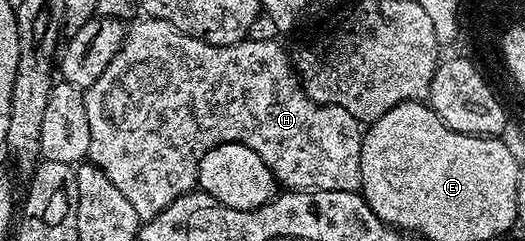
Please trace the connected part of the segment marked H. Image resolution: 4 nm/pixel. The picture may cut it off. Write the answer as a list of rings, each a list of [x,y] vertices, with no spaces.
[[[156,17],[143,19],[136,26],[127,30],[123,45],[110,59],[104,73],[88,89],[84,90],[84,102],[86,103],[86,120],[90,123],[90,147],[87,160],[98,166],[104,172],[106,179],[126,195],[130,207],[141,219],[157,217],[174,199],[193,192],[197,188],[196,173],[200,170],[200,160],[219,145],[226,143],[238,143],[250,147],[270,167],[270,171],[276,177],[281,186],[293,189],[343,189],[360,180],[360,146],[362,144],[362,125],[346,111],[337,105],[321,105],[312,100],[306,92],[295,68],[293,58],[288,58],[288,53],[276,41],[252,41],[245,39],[237,45],[211,45],[205,41],[194,39],[178,27],[174,27],[165,21],[159,21]]]

